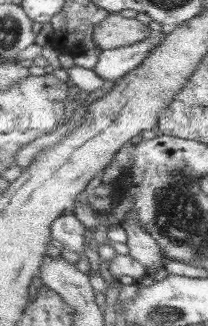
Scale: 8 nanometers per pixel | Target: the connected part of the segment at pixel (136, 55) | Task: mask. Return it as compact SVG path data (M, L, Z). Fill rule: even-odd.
M161 31L139 44L102 51L94 72L103 80L112 83L124 78L129 72L139 69L149 57L149 53L153 53L159 47L159 43L163 43L163 39L165 33Z

